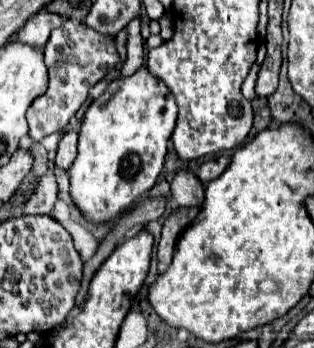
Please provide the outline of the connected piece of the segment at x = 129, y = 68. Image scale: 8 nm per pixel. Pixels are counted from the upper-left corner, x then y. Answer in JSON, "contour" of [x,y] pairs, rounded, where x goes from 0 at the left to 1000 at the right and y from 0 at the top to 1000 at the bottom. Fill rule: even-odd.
{"contour":[[[430,52],[411,69],[411,109],[404,109],[404,172],[385,195],[385,218],[404,224],[443,201],[462,178],[462,149],[455,149],[455,115],[443,98],[443,52]]]}

